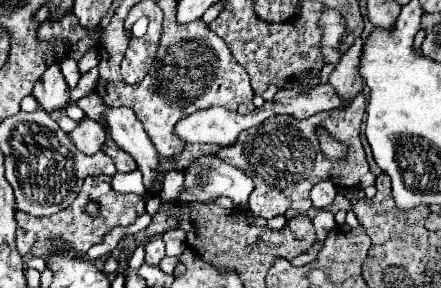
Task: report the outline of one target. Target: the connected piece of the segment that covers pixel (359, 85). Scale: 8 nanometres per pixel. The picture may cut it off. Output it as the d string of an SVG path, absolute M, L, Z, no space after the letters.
M357 38L353 46L345 52L343 60L336 66L329 77L329 84L335 88L335 94L343 100L343 108L349 108L351 102L363 92L363 80L359 80L359 56L361 56L363 40Z

